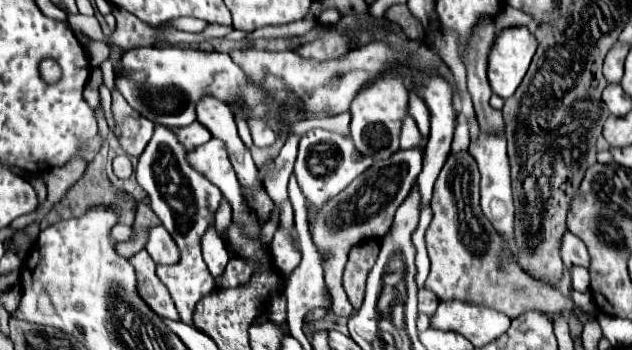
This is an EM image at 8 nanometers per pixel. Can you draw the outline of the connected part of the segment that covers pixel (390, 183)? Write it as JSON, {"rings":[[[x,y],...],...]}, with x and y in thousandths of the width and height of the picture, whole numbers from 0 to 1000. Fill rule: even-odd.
{"rings":[[[644,426],[628,431],[619,454],[597,460],[584,477],[584,489],[571,494],[552,534],[546,534],[533,563],[521,569],[508,597],[495,597],[486,586],[489,603],[489,660],[492,683],[508,729],[508,763],[514,780],[514,814],[527,854],[527,894],[536,906],[552,906],[559,894],[559,877],[549,854],[549,837],[543,826],[543,769],[549,751],[549,723],[555,706],[578,683],[606,677],[616,660],[616,643],[622,637],[622,609],[628,603],[628,586],[641,574],[647,557],[660,494],[666,494],[666,426]]]}

